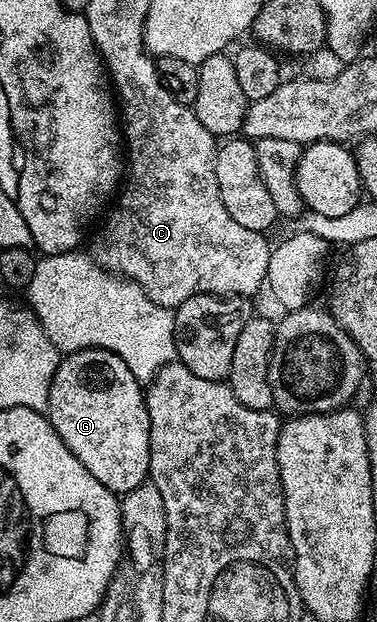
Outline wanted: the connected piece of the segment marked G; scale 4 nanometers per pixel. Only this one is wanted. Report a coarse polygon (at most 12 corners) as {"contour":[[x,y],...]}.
{"contour":[[70,351],[47,418],[120,497],[149,479],[143,384],[115,353]]}

